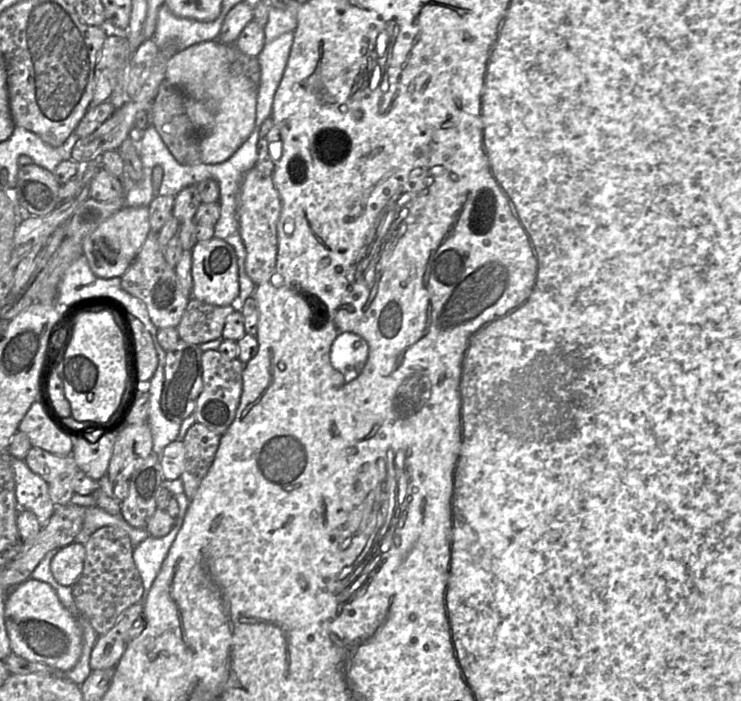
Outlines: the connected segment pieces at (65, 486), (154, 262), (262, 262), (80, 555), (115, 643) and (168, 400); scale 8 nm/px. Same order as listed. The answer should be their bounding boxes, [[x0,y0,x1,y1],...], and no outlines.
[[24,447,79,505],[121,230,192,329],[237,167,281,285],[51,542,85,586],[91,602,143,670],[160,340,202,423]]

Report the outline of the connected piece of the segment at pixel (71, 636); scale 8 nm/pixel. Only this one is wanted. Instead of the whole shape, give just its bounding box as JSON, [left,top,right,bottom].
[4,578,82,671]

